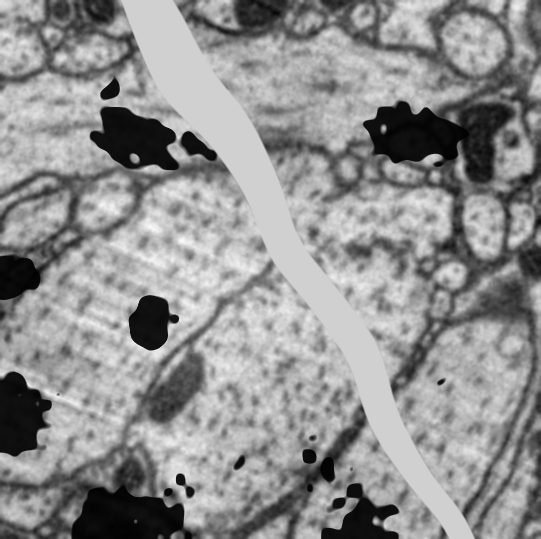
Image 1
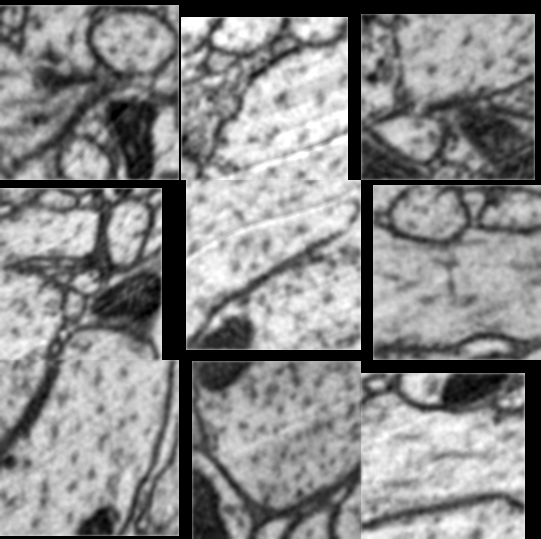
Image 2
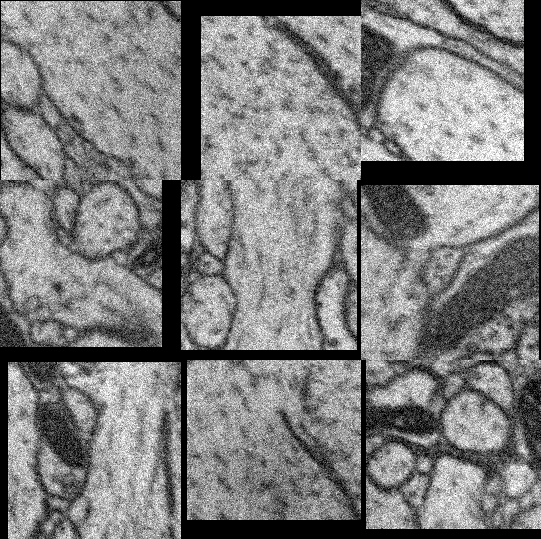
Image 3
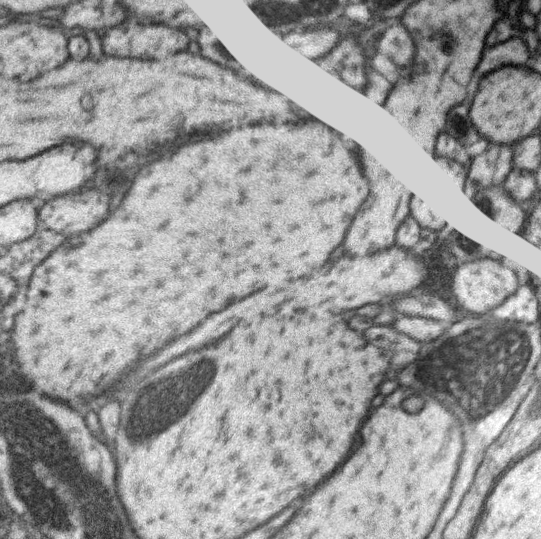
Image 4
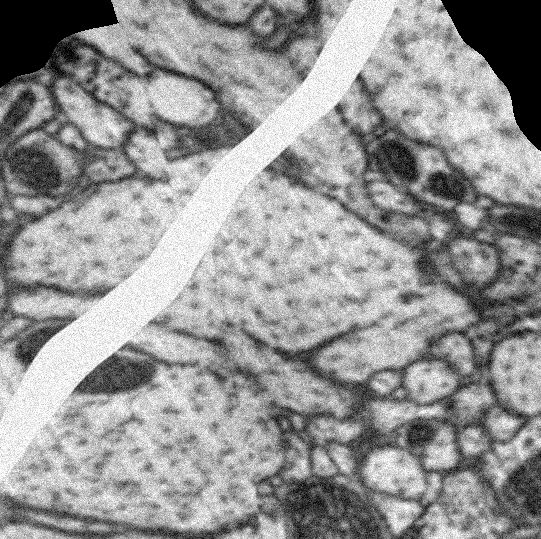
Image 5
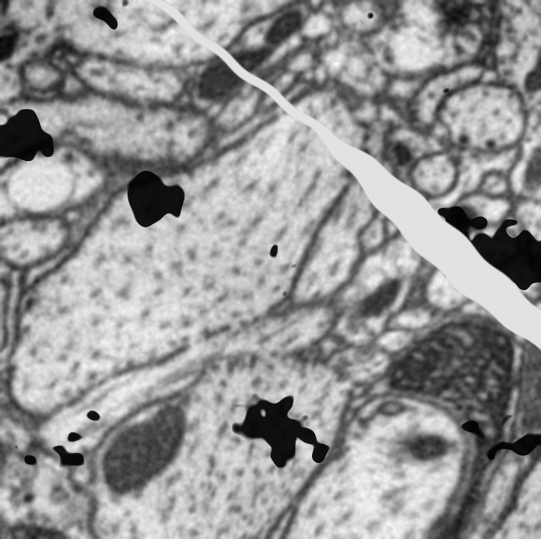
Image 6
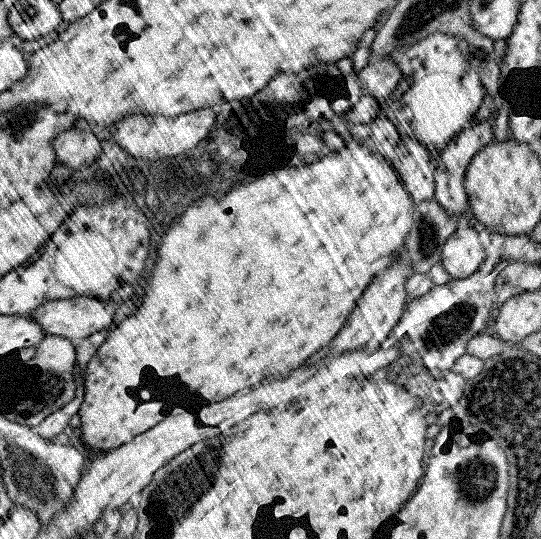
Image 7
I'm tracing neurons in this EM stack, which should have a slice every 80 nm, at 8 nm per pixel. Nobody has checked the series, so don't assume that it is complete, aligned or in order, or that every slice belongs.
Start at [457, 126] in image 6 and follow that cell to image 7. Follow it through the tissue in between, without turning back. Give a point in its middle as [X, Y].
[505, 186]

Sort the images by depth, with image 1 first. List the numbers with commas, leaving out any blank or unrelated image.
1, 2, 3, 4, 5, 6, 7

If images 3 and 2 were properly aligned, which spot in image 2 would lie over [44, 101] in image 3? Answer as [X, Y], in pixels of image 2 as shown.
[284, 51]

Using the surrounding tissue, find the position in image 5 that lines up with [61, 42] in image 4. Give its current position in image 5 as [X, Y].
[262, 2]

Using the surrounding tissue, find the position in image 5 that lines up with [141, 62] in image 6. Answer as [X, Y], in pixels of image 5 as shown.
[364, 97]

